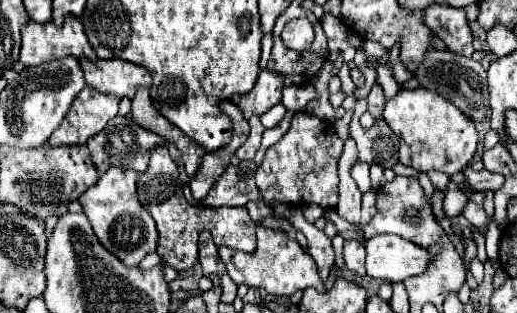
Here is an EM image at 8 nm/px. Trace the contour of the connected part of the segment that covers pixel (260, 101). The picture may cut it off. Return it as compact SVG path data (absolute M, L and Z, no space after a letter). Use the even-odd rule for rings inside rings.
M260 71L256 85L252 87L250 93L244 95L232 95L230 101L236 103L244 117L250 119L250 115L262 115L266 113L272 105L280 103L282 99L282 73L274 73L274 71Z

